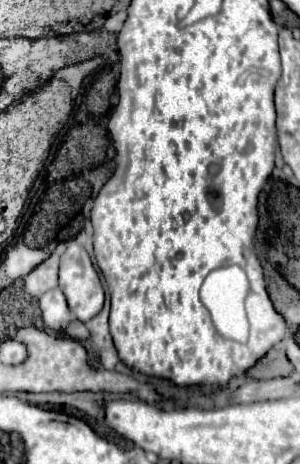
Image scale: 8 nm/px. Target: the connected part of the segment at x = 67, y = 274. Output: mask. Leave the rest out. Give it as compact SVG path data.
M69 241L65 253L61 255L59 287L67 297L71 313L79 321L85 323L101 311L105 295L99 275L93 269L87 251L75 241Z

